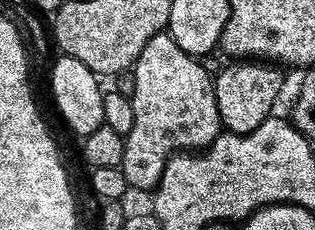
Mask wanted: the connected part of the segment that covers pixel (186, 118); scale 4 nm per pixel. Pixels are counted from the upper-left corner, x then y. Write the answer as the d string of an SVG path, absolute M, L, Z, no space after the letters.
M168 33L151 37L143 45L143 53L139 53L131 68L135 77L135 93L131 97L135 125L131 125L131 133L125 136L120 165L130 188L152 192L171 156L186 149L210 147L222 134L219 105L215 105L214 76L201 63L204 62L198 56L179 49Z

